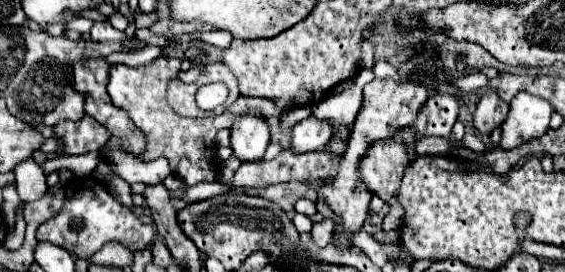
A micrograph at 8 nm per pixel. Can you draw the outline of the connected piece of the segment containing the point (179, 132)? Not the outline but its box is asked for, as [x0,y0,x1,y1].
[107,57,273,187]

